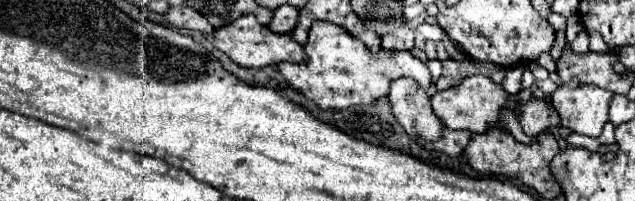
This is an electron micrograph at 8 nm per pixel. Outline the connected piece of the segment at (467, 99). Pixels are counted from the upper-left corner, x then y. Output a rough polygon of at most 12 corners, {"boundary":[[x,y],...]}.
{"boundary":[[468,76],[430,102],[452,130],[500,126],[506,90]]}

